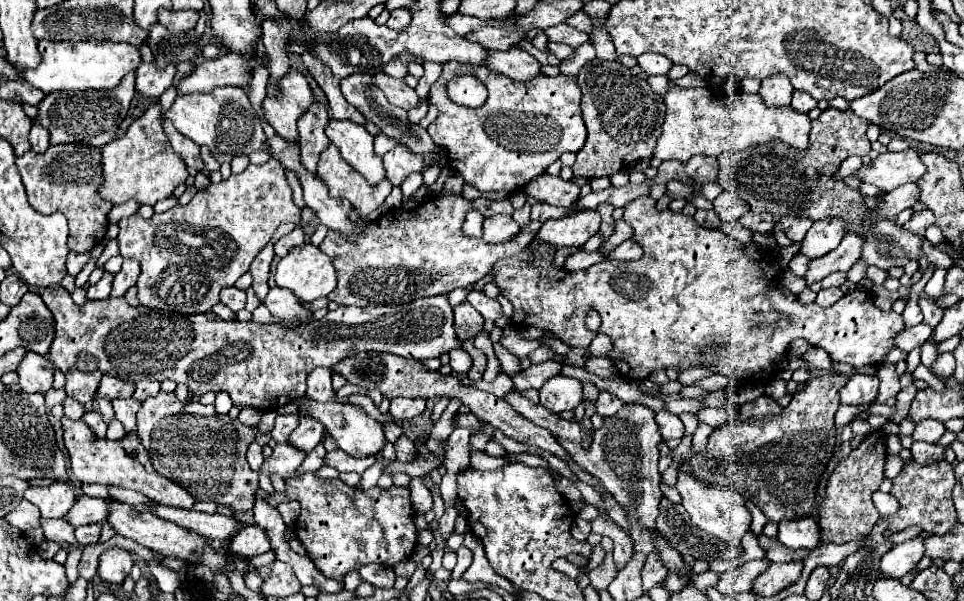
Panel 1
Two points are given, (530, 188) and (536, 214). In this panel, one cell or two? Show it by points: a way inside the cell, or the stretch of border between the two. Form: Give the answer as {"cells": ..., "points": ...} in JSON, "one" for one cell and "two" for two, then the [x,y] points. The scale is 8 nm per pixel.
{"cells":"two","points":[[539,202],[568,208],[571,206],[572,203],[578,200]]}

